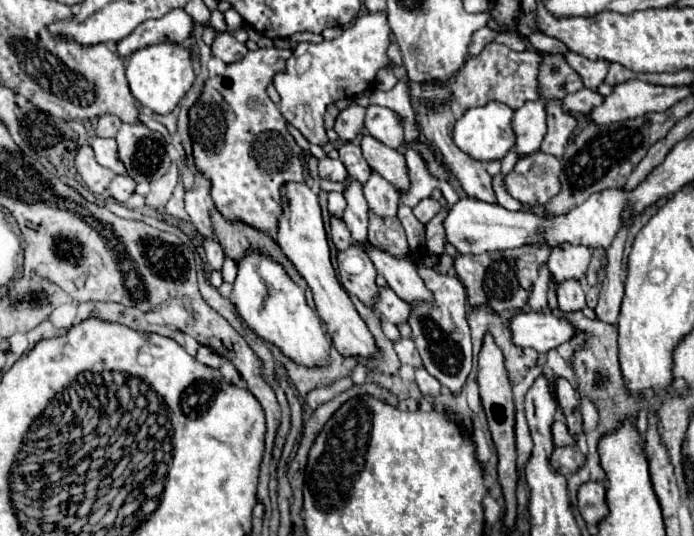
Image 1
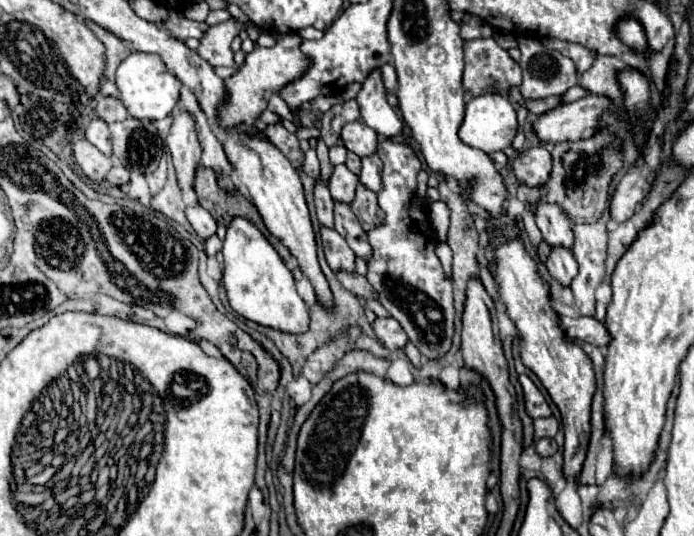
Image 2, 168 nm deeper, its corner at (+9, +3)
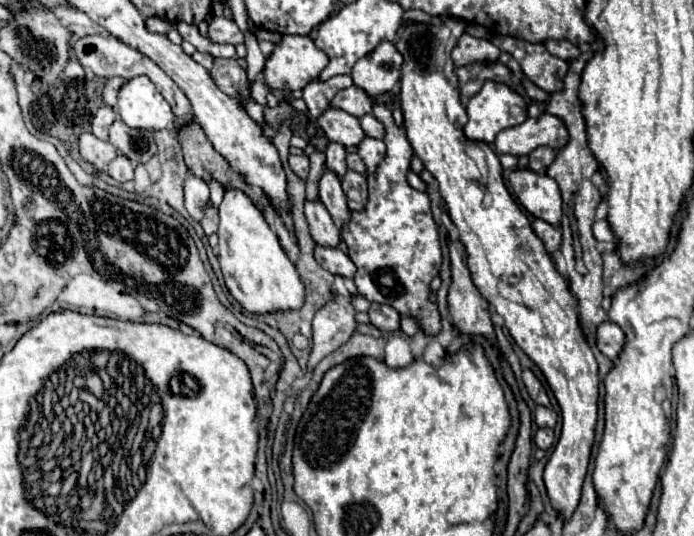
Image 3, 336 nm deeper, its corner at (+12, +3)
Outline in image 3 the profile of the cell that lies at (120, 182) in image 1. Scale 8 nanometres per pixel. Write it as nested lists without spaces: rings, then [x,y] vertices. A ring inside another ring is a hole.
[[[118,155],[118,157],[116,157],[112,163],[108,163],[106,173],[108,173],[112,179],[120,181],[120,183],[130,181],[130,179],[134,177],[134,169],[132,169],[130,161],[128,161],[124,155]]]

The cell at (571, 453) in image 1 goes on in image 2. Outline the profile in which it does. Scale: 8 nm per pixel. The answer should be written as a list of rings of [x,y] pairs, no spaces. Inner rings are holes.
[[[539,439],[535,443],[535,449],[537,449],[539,457],[551,457],[557,451],[557,443],[555,443],[555,439]]]

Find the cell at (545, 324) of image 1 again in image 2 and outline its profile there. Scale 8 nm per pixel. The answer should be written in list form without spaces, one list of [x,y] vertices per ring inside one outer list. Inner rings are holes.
[[[559,315],[559,323],[565,329],[569,339],[581,339],[581,341],[593,343],[597,347],[607,347],[611,341],[611,335],[609,335],[605,323],[597,321],[595,317],[571,319],[565,315]]]

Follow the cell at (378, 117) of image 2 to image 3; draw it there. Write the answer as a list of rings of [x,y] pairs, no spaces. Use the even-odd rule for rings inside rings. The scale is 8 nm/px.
[[[380,43],[372,55],[360,59],[352,69],[352,81],[364,89],[368,97],[376,99],[386,91],[392,91],[400,79],[400,53],[392,43]]]

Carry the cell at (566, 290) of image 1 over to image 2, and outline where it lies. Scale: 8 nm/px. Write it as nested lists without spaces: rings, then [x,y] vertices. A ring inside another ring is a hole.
[[[551,247],[551,253],[549,253],[545,265],[547,265],[549,273],[561,285],[569,285],[575,279],[575,275],[577,275],[575,257],[573,257],[571,249],[567,249],[567,247]]]

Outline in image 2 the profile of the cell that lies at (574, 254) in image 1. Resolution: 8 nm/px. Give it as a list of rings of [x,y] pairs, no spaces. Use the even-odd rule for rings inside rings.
[[[535,203],[535,223],[543,235],[543,239],[555,247],[555,245],[563,245],[567,249],[571,249],[573,245],[573,231],[571,231],[571,221],[567,219],[567,215],[563,215],[563,211],[559,211],[559,207],[555,207],[555,203]]]

